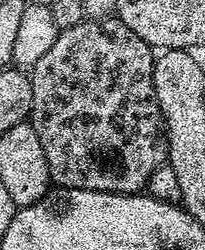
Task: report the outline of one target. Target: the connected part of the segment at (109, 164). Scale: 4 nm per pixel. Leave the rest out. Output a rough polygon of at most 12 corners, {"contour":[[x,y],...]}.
{"contour":[[59,30],[28,122],[59,188],[136,195],[168,159],[152,48]]}

